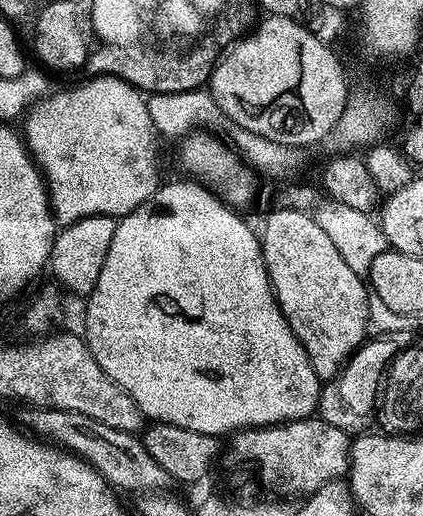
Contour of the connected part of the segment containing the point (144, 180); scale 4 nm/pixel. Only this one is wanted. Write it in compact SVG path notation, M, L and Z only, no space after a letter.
M102 75L92 76L92 81L87 81L84 85L77 85L73 89L63 89L60 93L44 96L36 100L34 104L26 110L25 118L27 122L21 128L22 136L25 138L27 152L31 154L32 161L39 167L39 172L43 174L43 180L47 186L47 196L51 202L52 210L55 214L56 222L60 226L72 225L86 217L113 217L120 218L129 215L138 205L145 203L155 194L155 190L161 184L159 178L159 161L155 158L155 139L157 132L151 123L150 111L148 109L148 98L140 90L134 89L127 81L122 81L119 77L105 77Z

